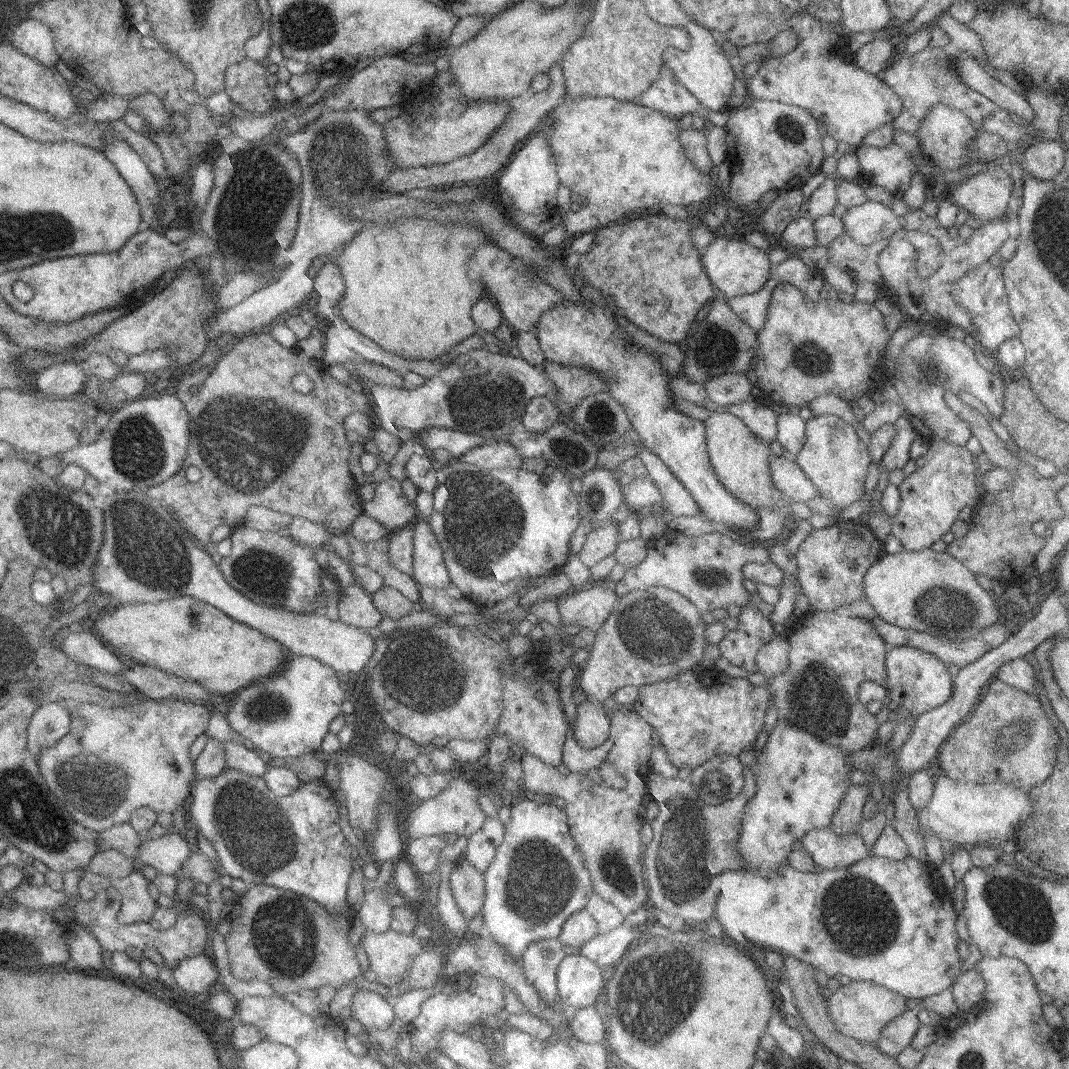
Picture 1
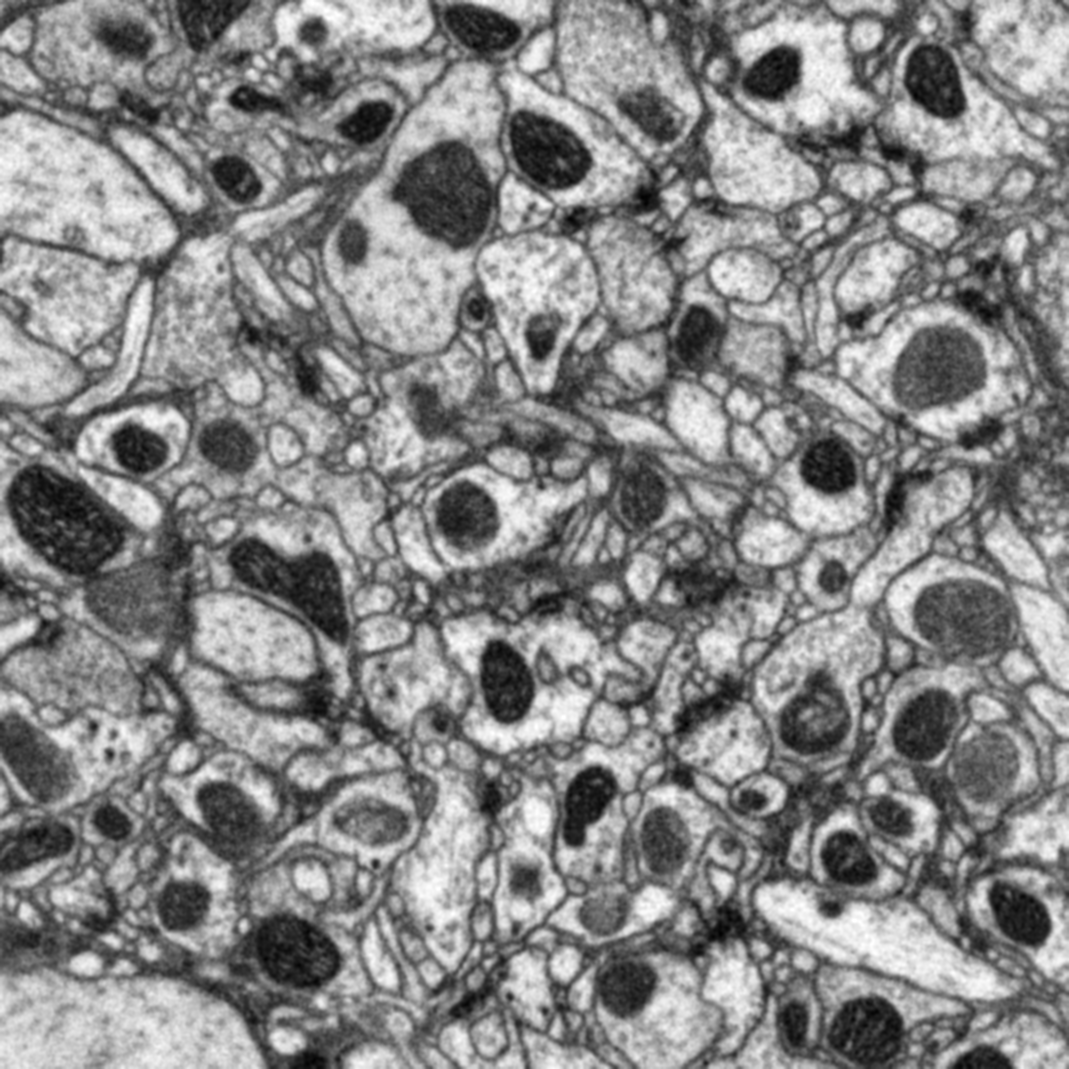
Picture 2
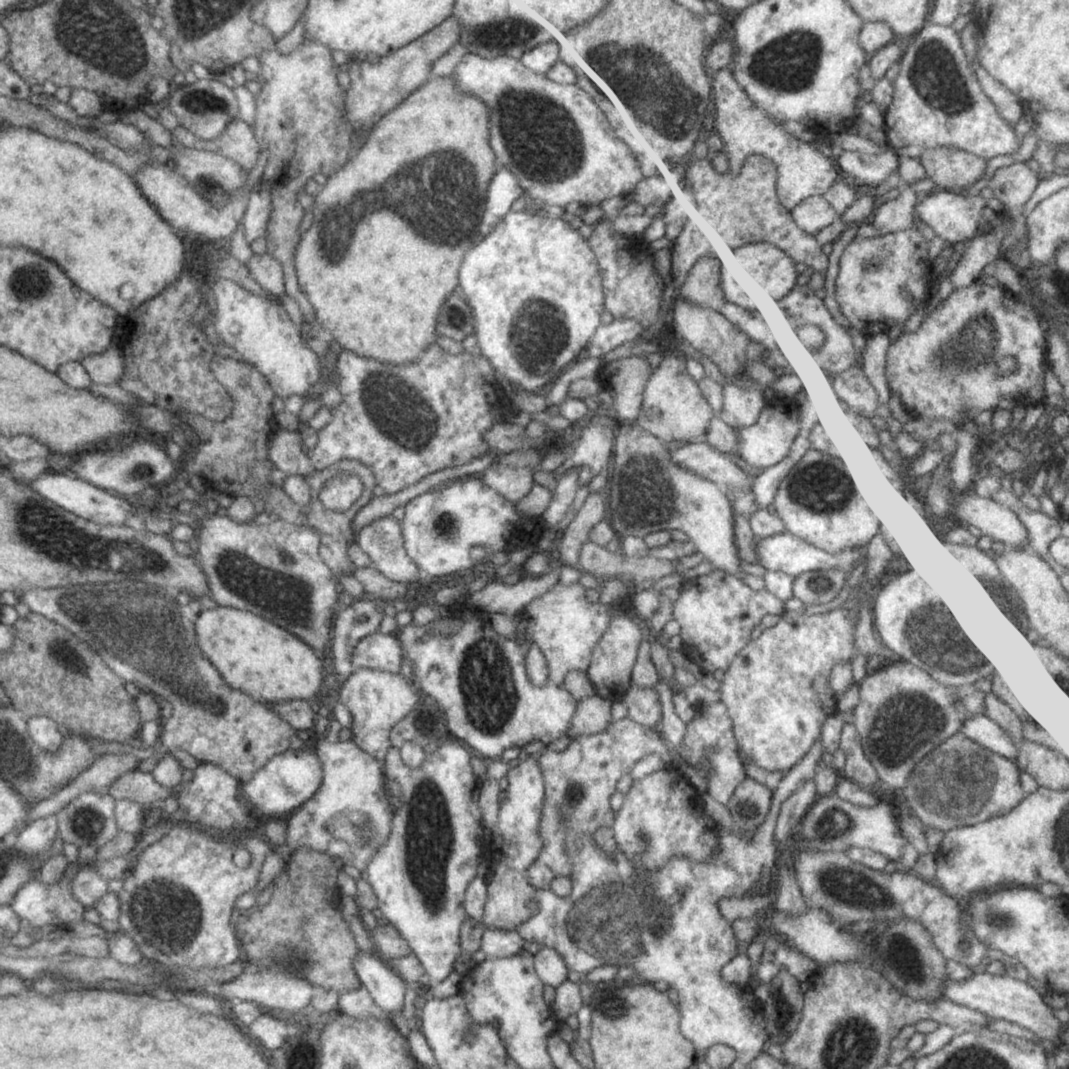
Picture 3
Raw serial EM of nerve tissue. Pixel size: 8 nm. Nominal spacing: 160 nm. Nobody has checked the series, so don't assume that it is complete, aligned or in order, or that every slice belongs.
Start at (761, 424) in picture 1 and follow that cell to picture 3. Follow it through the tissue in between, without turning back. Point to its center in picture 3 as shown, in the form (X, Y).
(742, 408)

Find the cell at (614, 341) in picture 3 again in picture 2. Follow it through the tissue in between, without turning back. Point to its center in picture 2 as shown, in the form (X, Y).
(586, 340)

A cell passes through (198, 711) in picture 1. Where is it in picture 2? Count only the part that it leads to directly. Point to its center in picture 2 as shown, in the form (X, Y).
(54, 768)

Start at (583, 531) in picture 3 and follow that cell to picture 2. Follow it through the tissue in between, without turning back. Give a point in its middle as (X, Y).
(588, 553)

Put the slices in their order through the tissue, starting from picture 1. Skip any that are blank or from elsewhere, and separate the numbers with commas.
1, 2, 3

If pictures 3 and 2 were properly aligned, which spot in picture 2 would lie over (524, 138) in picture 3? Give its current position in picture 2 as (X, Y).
(522, 142)

